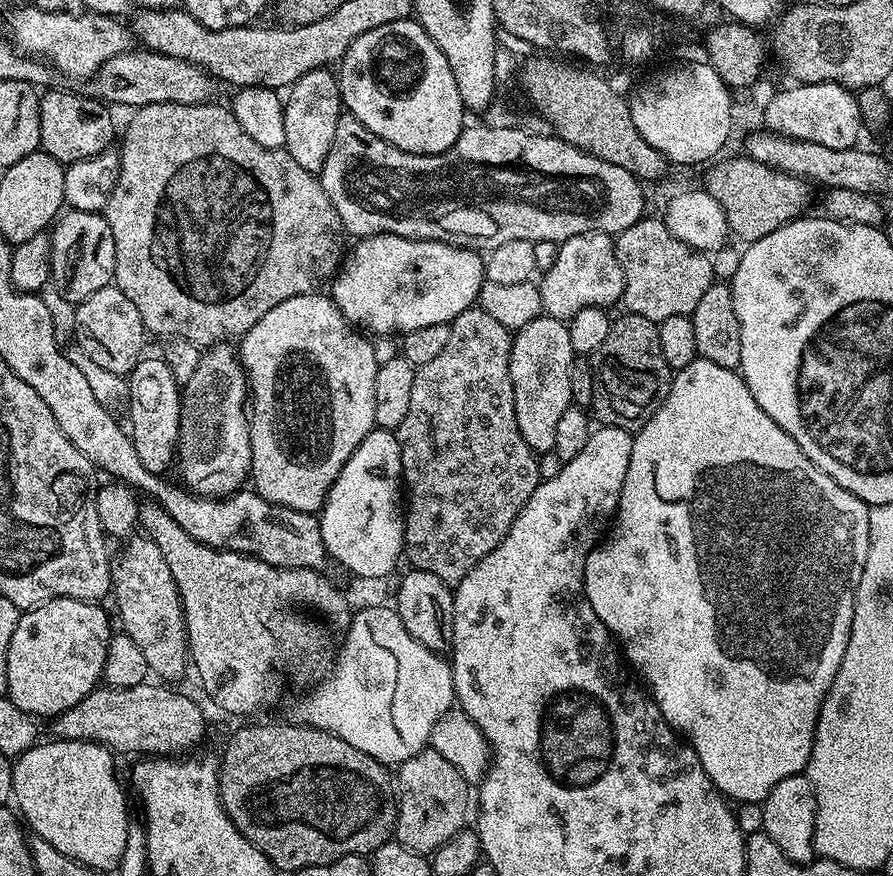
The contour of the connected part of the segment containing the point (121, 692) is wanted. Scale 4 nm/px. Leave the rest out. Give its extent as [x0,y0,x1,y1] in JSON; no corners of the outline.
[51,682,204,758]

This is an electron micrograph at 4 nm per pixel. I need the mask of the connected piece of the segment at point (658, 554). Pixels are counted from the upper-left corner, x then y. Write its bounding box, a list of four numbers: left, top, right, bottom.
[584,358,870,804]

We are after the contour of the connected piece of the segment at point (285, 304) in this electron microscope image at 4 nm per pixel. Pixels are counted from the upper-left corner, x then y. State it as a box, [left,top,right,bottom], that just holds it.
[238,291,378,514]

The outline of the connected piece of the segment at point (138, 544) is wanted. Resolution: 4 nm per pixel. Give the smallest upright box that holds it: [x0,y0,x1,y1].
[110,535,190,682]

